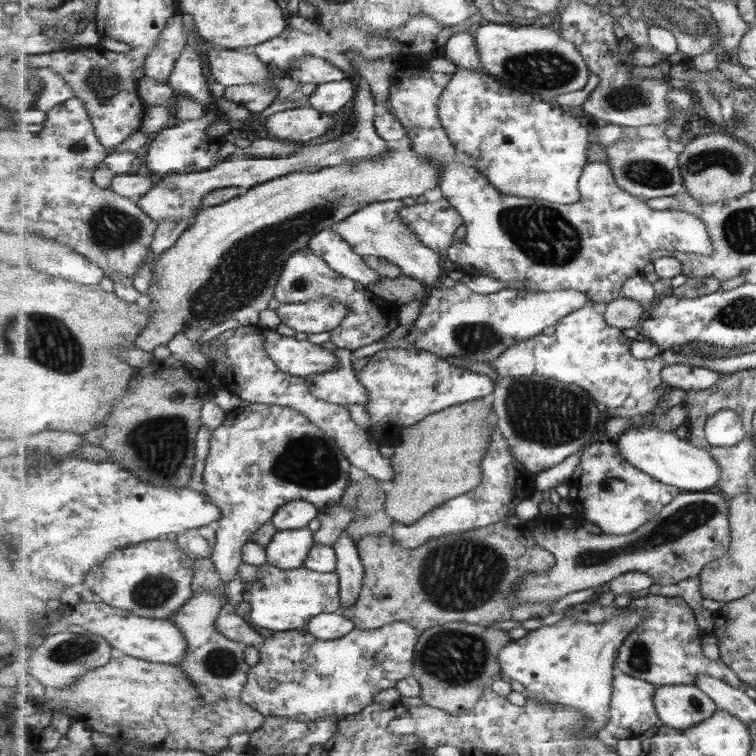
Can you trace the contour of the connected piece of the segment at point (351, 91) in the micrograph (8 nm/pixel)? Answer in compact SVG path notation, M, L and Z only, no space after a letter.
M350 77L339 82L320 84L313 92L309 106L321 112L336 113L354 100L355 92L355 80Z

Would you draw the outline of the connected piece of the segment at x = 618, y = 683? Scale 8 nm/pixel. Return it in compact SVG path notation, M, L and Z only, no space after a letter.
M616 673L614 677L614 694L611 701L611 722L605 730L617 739L638 737L653 726L658 727L662 720L658 715L654 698L656 685L648 680L625 673Z

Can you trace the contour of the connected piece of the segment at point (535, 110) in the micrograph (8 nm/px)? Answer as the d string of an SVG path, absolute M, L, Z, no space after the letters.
M457 69L438 102L439 116L454 147L479 169L499 191L523 198L575 204L582 199L579 182L590 162L589 129L575 116L550 104L543 97L506 86L483 70Z

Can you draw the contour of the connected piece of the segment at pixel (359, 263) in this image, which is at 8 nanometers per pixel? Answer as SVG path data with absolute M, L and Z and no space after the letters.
M332 228L313 236L308 247L316 256L323 258L331 269L346 278L358 281L366 288L377 285L382 280L378 272L370 268L364 258L353 251L351 244Z

